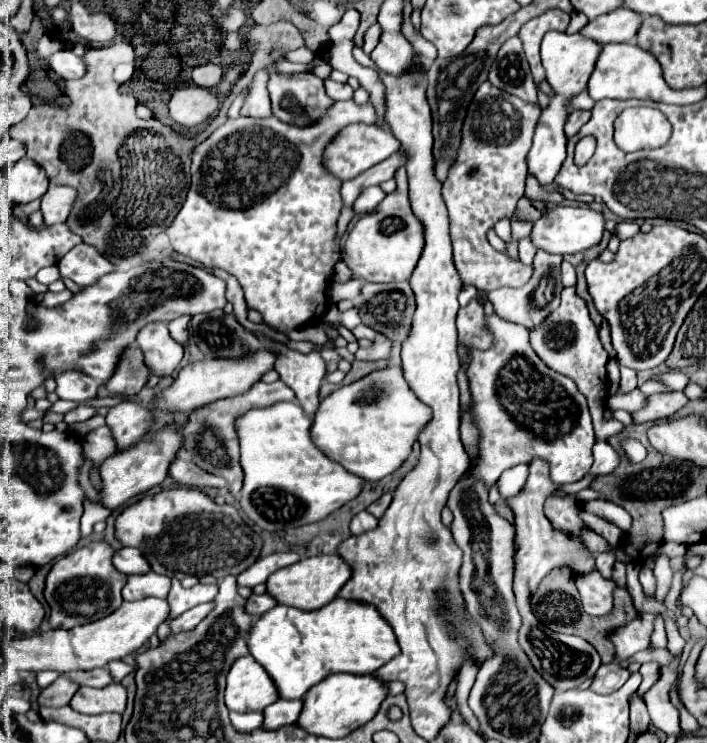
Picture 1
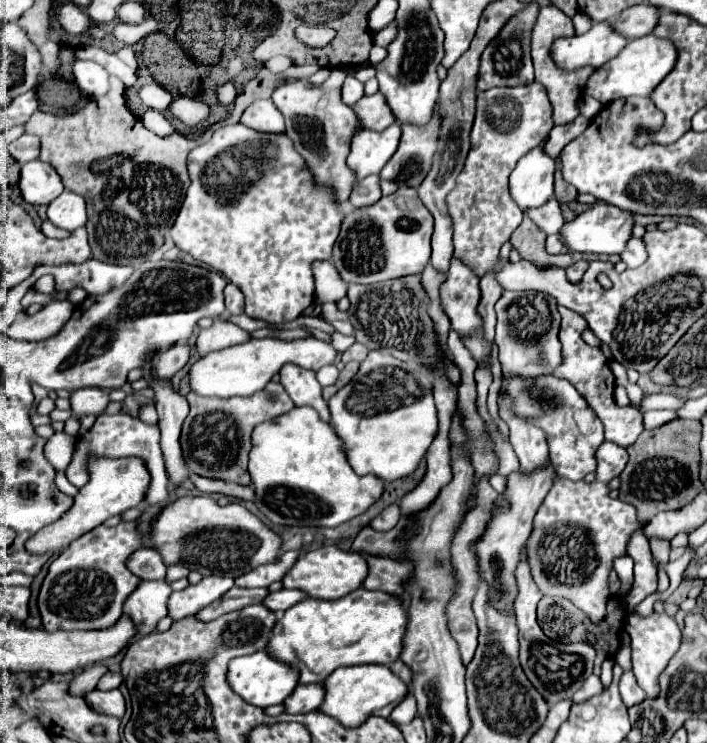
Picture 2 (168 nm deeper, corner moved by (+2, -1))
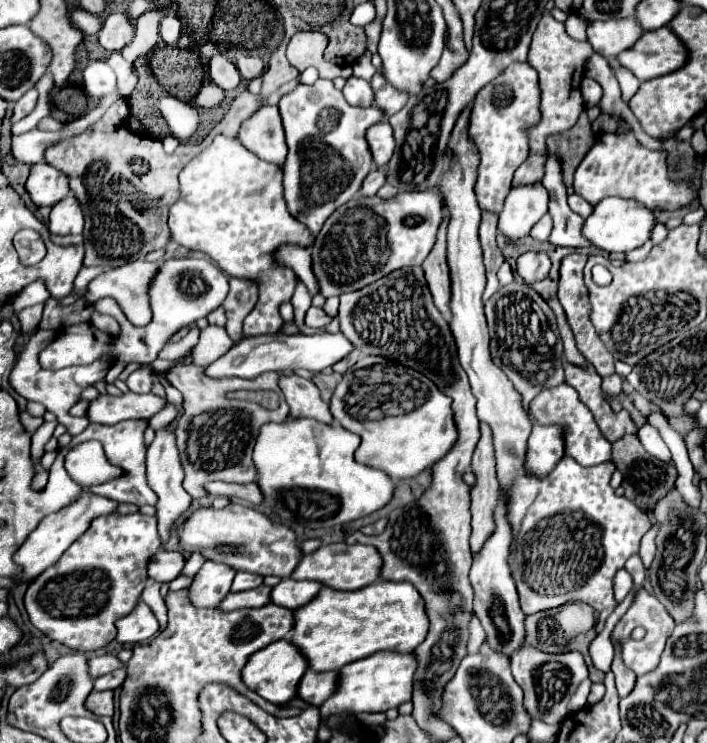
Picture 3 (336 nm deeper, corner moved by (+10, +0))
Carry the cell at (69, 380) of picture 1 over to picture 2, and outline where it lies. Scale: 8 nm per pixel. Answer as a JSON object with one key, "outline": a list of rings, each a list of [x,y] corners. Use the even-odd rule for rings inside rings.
{"outline":[[[82,389],[82,391],[74,391],[70,397],[72,403],[72,413],[74,415],[102,415],[104,409],[110,403],[110,397],[106,391],[102,389]]]}

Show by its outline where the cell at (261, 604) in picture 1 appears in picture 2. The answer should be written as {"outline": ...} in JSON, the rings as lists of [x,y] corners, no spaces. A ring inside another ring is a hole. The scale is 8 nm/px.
{"outline":[[[280,589],[276,593],[270,593],[266,599],[264,599],[264,605],[270,609],[270,611],[286,611],[290,609],[292,605],[300,603],[302,599],[306,599],[306,593],[298,593],[298,589]]]}

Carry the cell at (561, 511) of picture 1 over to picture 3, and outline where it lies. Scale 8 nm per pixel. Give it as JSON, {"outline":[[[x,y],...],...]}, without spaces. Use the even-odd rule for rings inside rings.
{"outline":[[[470,106],[458,118],[450,148],[454,148],[454,160],[450,170],[440,182],[440,192],[450,208],[448,224],[448,268],[450,268],[450,330],[458,346],[458,358],[468,374],[470,388],[478,400],[476,410],[480,422],[486,422],[492,430],[498,482],[506,482],[510,494],[510,522],[514,528],[510,568],[514,570],[520,604],[526,614],[556,608],[566,602],[584,602],[598,612],[596,632],[604,628],[608,614],[616,602],[612,596],[612,578],[624,562],[638,552],[640,538],[650,528],[650,516],[626,498],[614,496],[610,488],[610,476],[614,472],[612,462],[604,462],[596,468],[582,468],[568,456],[564,456],[556,470],[544,480],[528,478],[522,470],[522,458],[526,452],[526,440],[530,436],[530,422],[520,406],[520,396],[514,392],[510,380],[492,362],[488,350],[488,326],[484,318],[482,292],[486,276],[482,268],[482,248],[478,244],[480,208],[474,196],[474,168],[478,156],[474,156],[474,144],[466,136],[466,124]]]}

